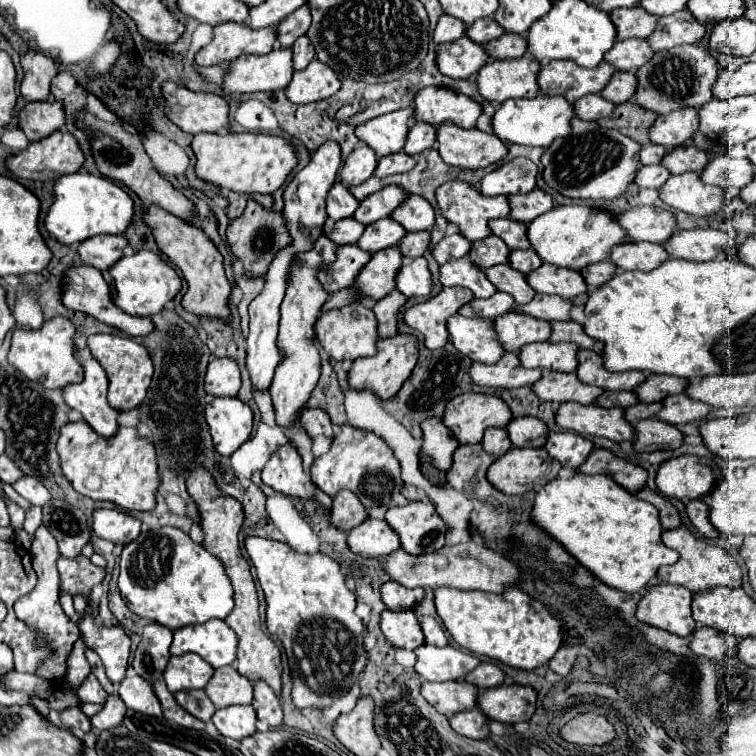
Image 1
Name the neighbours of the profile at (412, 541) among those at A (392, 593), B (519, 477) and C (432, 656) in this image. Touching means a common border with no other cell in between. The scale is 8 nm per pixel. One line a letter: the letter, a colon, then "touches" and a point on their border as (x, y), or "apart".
A: apart
B: apart
C: apart

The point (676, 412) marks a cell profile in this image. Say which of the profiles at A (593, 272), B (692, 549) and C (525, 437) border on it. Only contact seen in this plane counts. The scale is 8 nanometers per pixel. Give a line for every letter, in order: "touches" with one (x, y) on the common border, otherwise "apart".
A: apart
B: apart
C: apart

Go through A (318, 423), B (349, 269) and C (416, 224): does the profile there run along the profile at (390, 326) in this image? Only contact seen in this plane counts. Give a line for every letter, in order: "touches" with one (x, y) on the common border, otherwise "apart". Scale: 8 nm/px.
A: apart
B: apart
C: apart

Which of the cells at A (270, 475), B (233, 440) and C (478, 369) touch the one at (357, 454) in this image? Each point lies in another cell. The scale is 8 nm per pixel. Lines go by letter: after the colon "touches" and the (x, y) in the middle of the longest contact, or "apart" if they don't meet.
A: touches (312, 481)
B: apart
C: apart

